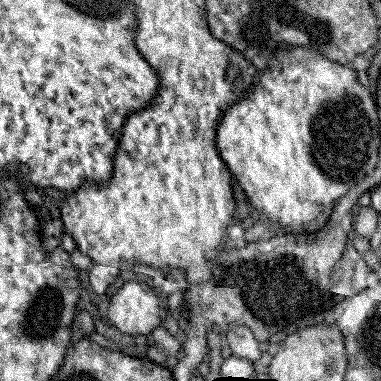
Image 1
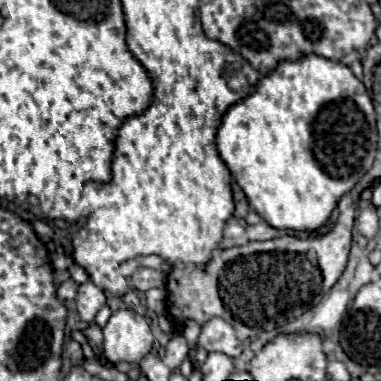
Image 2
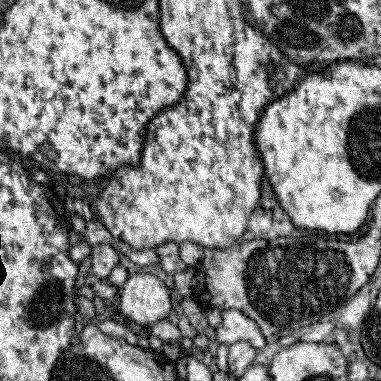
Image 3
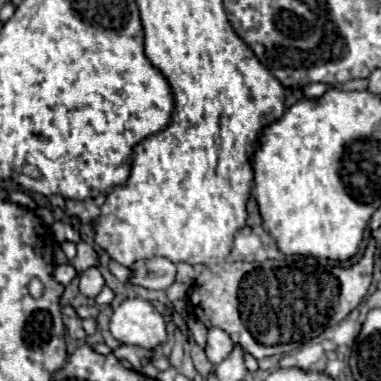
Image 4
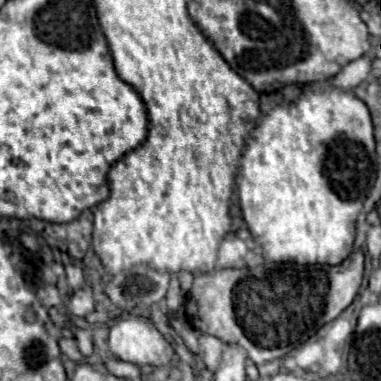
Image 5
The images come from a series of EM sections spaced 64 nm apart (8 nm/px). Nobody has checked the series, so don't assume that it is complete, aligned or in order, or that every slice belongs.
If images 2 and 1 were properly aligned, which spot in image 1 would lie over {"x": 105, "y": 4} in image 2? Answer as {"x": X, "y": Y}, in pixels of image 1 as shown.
{"x": 111, "y": 0}

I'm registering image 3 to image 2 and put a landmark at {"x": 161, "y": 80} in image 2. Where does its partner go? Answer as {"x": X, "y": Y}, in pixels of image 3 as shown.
{"x": 197, "y": 69}

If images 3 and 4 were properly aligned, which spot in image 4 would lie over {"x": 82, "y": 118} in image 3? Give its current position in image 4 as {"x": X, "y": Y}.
{"x": 71, "y": 140}

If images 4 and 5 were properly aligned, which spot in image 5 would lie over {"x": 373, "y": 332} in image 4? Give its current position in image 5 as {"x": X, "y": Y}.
{"x": 369, "y": 325}

